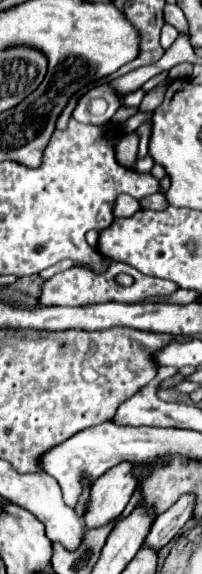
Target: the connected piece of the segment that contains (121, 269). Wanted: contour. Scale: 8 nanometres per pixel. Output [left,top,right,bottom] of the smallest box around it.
[40,262,176,306]

